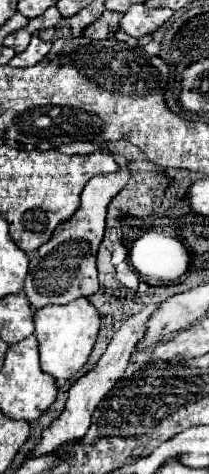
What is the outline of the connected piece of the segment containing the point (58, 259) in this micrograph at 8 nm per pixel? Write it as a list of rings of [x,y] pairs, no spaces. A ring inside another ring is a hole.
[[[124,165],[110,175],[92,177],[82,191],[80,209],[54,231],[48,243],[44,243],[40,249],[34,251],[30,259],[30,271],[24,281],[24,293],[32,307],[40,309],[42,305],[50,303],[64,305],[78,297],[88,297],[98,291],[96,251],[104,235],[106,207],[112,201],[112,197],[128,183],[128,179],[130,179],[130,165]]]

